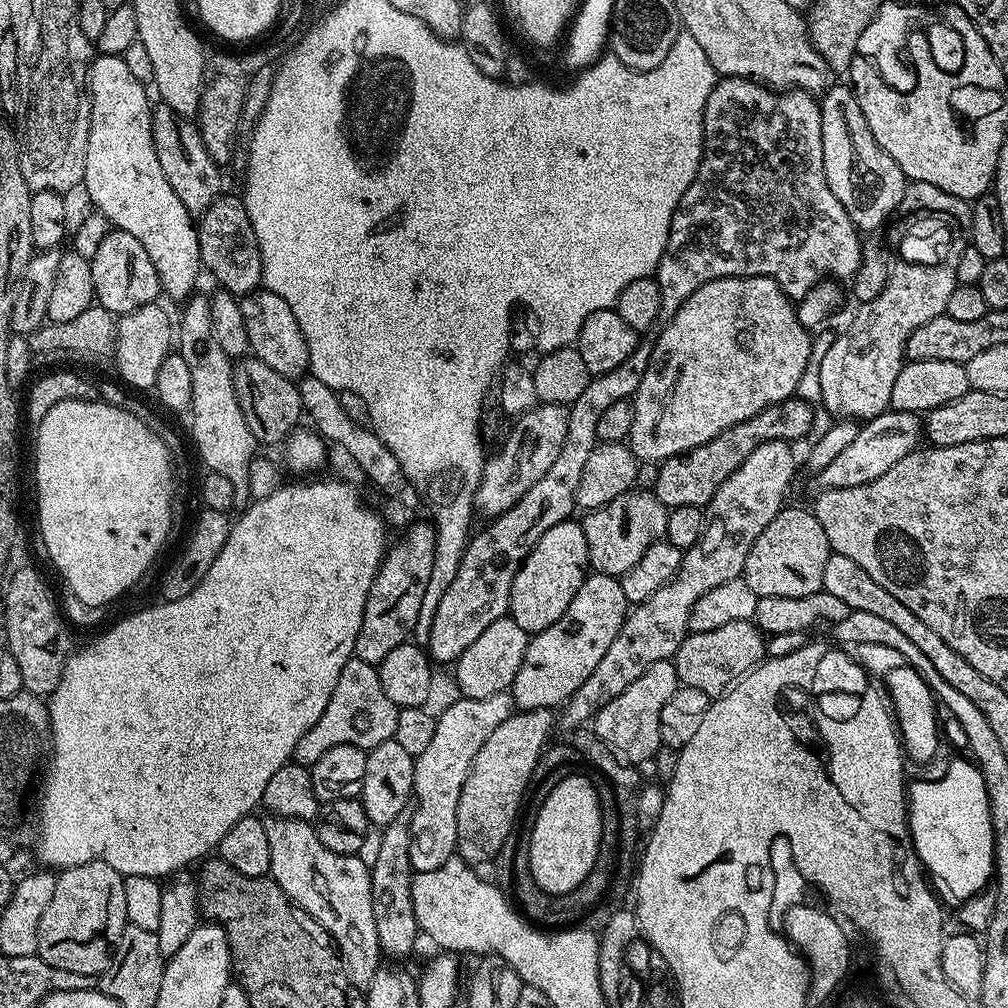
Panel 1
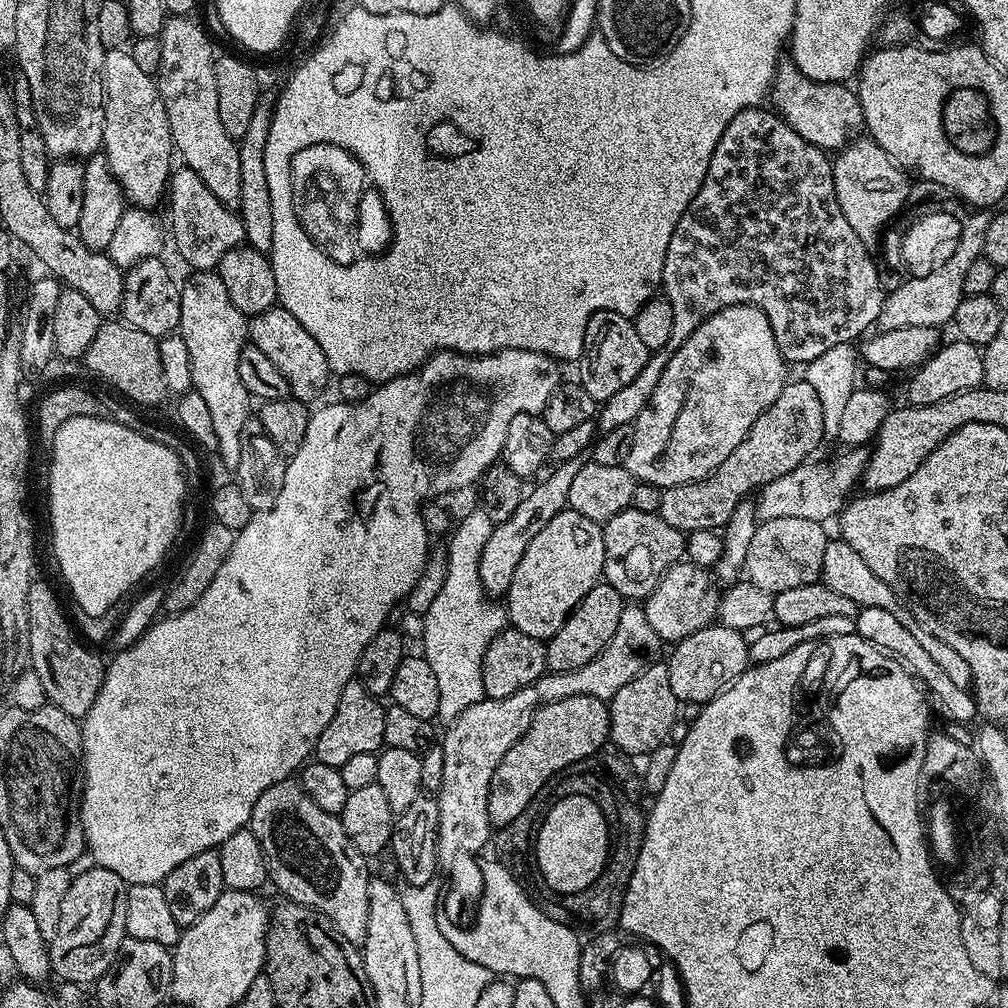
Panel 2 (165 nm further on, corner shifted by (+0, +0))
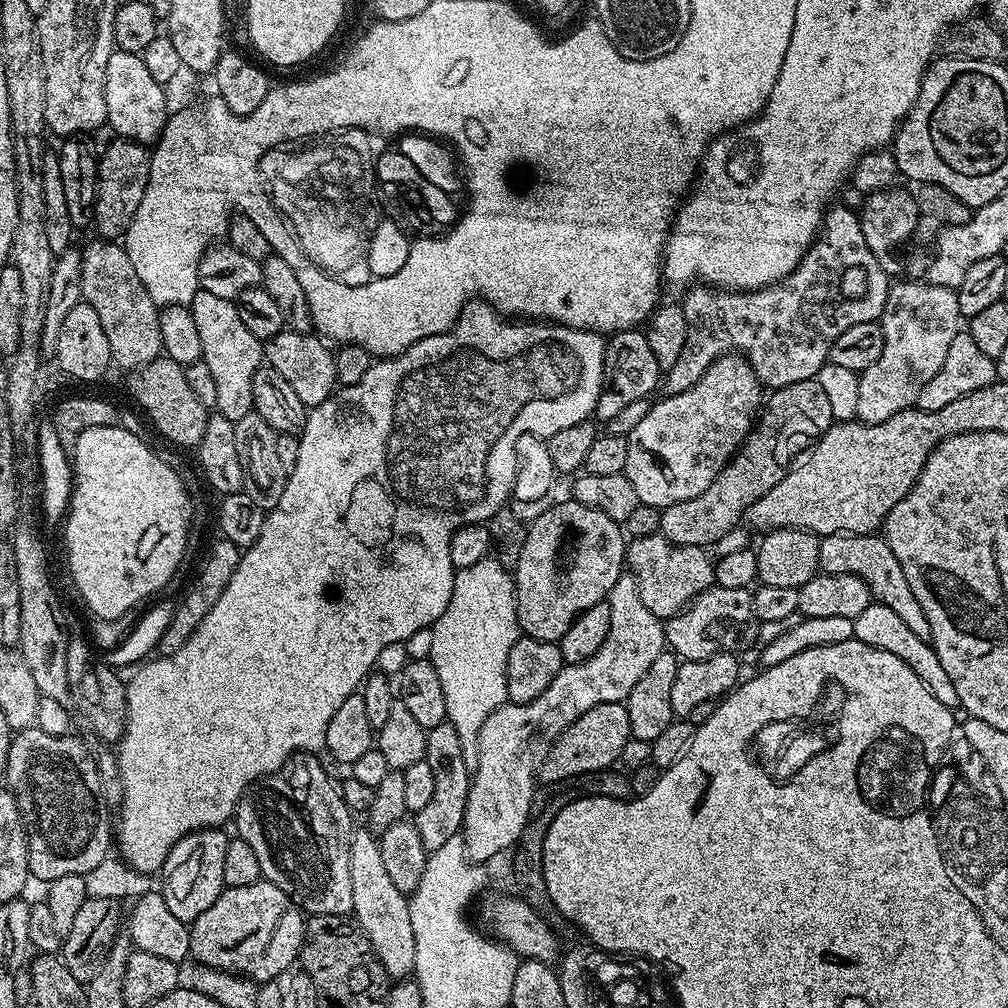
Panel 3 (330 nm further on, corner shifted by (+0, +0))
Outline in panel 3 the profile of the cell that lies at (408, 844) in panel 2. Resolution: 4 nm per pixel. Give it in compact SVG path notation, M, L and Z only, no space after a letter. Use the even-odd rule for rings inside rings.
M447 722L428 729L424 760L434 774L434 794L427 806L422 806L422 810L414 813L414 825L422 840L422 846L428 852L433 852L438 850L438 846L450 842L450 838L461 835L472 777L466 766L466 758L462 755L462 741L454 726Z

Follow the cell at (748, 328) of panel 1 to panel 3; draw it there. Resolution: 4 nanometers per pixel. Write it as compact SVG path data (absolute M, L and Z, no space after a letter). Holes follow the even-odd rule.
M729 354L715 360L690 386L690 390L682 390L682 394L664 396L653 403L638 426L627 434L626 466L623 475L627 476L630 486L634 486L634 494L642 504L661 510L674 506L674 502L686 502L690 498L698 498L714 478L725 468L728 461L735 456L762 408L762 385L748 361L739 354Z

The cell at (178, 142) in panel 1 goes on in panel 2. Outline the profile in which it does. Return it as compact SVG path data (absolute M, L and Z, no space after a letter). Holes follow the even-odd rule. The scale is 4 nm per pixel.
M180 166L171 173L166 193L168 216L172 219L170 240L176 243L176 252L197 272L210 272L219 269L222 258L230 250L245 243L244 227L239 215L225 206L214 193L194 174L194 170Z

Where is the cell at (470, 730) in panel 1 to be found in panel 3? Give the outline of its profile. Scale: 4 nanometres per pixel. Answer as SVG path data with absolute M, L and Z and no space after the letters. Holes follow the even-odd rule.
M622 574L618 582L608 595L607 604L610 606L610 634L606 634L606 642L602 642L598 654L594 658L586 658L586 662L577 664L565 664L564 669L534 698L534 702L514 704L505 702L486 722L482 724L482 730L478 734L478 766L471 773L472 785L466 798L466 814L462 835L466 854L474 864L487 865L494 854L509 851L515 845L516 840L522 834L522 830L528 826L530 806L534 803L534 797L538 791L538 752L536 756L536 731L539 730L547 738L555 738L562 735L567 728L586 710L594 710L594 706L603 704L618 704L627 701L630 690L638 683L638 678L650 670L654 658L666 650L664 642L664 625L650 610L646 610L642 598L638 594L638 582L631 574Z

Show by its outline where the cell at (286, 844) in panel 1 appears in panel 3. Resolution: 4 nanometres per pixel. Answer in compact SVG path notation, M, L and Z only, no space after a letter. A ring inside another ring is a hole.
M296 752L277 772L255 780L236 807L235 835L253 848L261 877L292 897L305 913L348 916L354 906L350 890L354 813L344 805L318 757Z

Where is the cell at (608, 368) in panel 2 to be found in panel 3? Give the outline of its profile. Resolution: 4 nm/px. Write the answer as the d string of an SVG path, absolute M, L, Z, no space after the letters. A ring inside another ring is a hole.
M643 331L611 333L604 346L604 389L601 390L596 403L595 419L607 422L621 413L630 402L651 397L652 391L655 388L657 391L661 380L662 370L650 350L650 342Z

